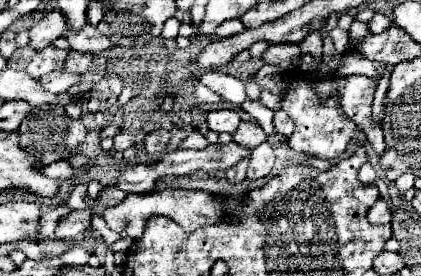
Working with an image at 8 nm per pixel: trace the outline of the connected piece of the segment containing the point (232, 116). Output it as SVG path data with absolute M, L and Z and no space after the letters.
M214 110L214 112L208 112L206 124L210 130L234 134L240 124L240 116L236 110Z

